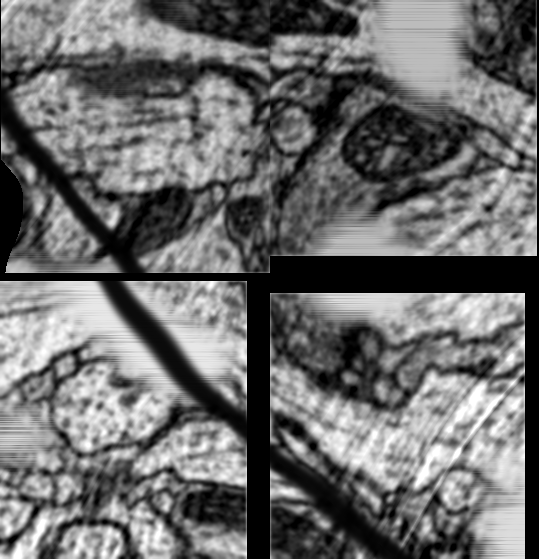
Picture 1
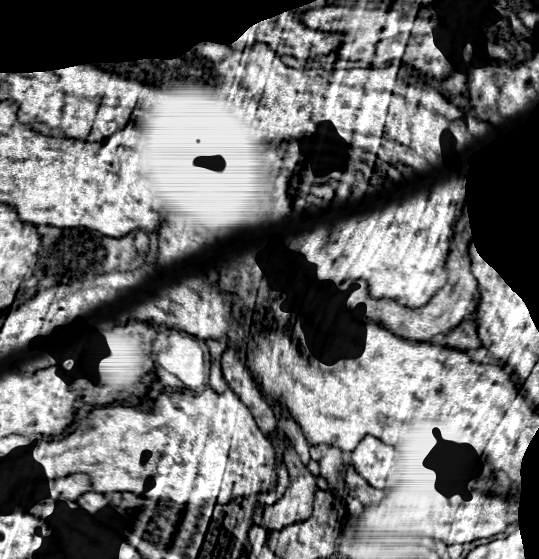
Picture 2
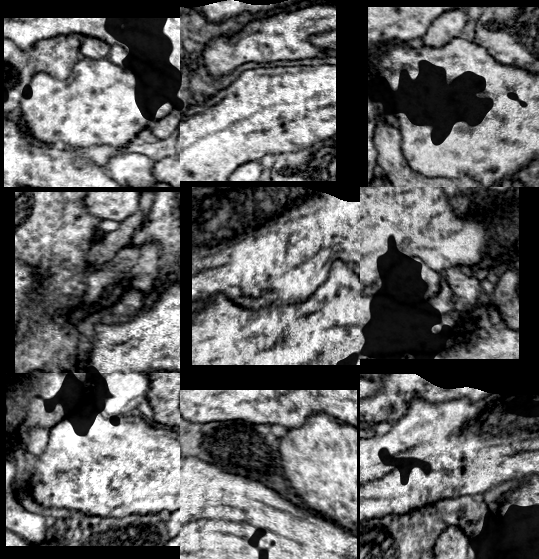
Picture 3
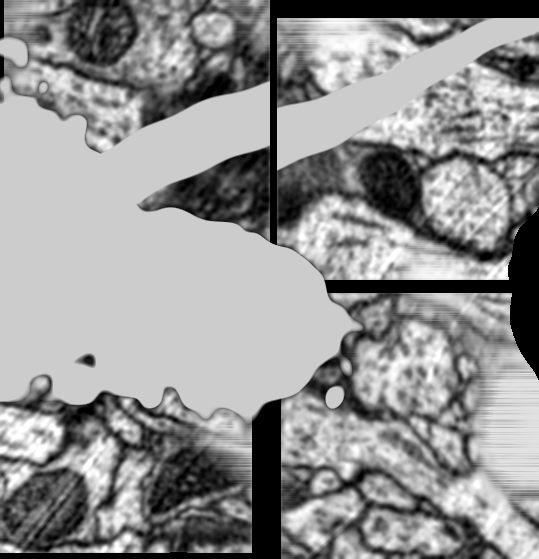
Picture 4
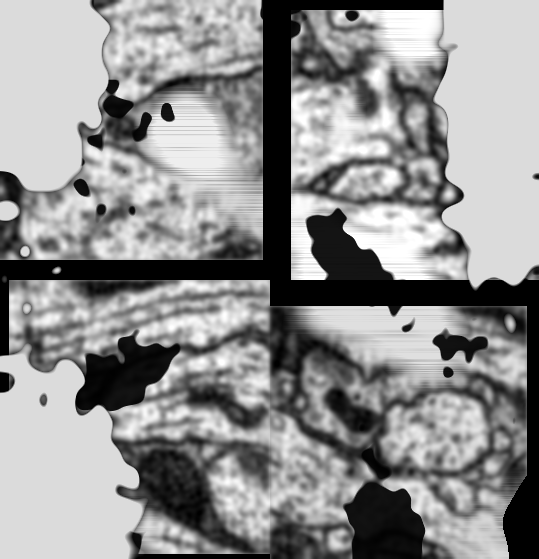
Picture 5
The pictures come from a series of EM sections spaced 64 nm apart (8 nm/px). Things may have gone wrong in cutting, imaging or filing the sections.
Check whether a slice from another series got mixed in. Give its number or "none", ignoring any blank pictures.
none

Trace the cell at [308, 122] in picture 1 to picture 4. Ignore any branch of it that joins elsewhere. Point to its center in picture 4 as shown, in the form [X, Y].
[215, 31]

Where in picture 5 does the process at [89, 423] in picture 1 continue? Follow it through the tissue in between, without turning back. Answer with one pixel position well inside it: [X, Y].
[443, 432]

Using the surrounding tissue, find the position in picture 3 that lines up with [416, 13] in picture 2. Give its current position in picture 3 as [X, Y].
[227, 25]

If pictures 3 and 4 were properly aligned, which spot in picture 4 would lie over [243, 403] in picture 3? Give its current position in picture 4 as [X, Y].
[390, 129]

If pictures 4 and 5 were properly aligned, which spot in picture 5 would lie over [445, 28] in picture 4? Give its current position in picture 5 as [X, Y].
[221, 334]

